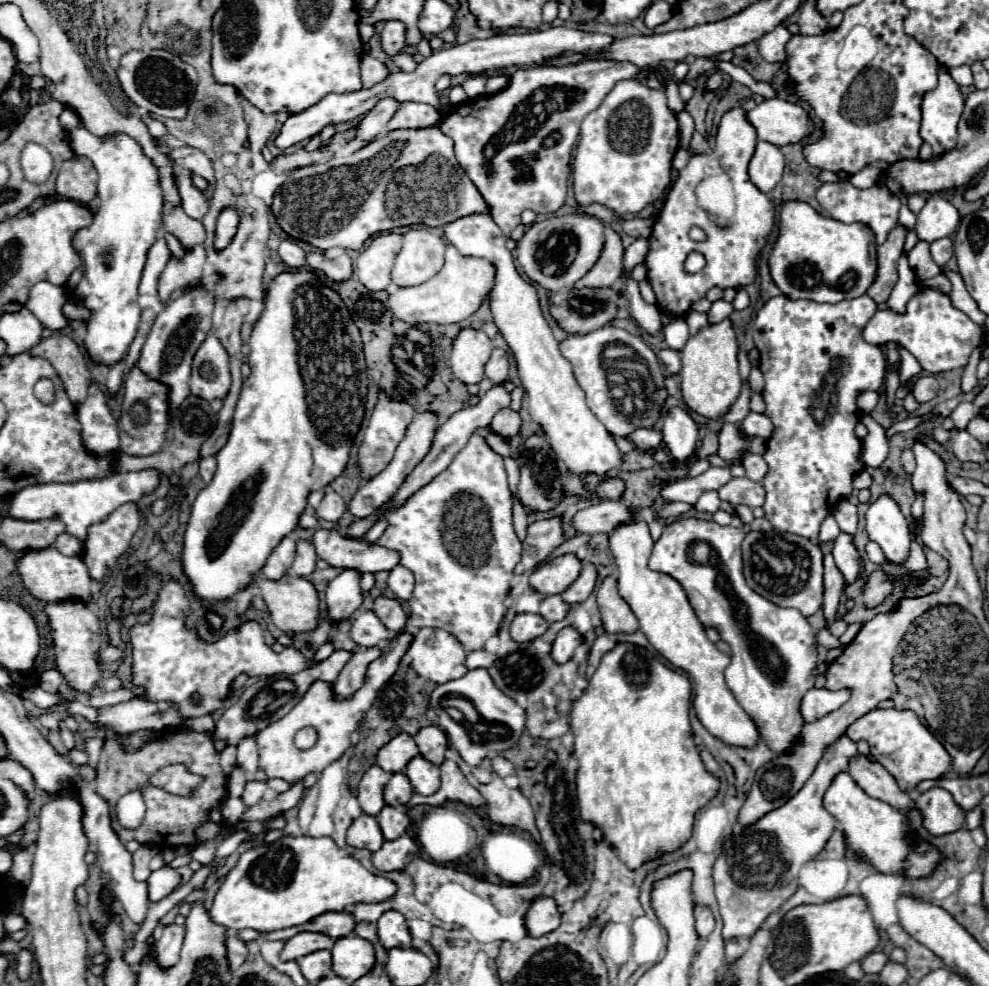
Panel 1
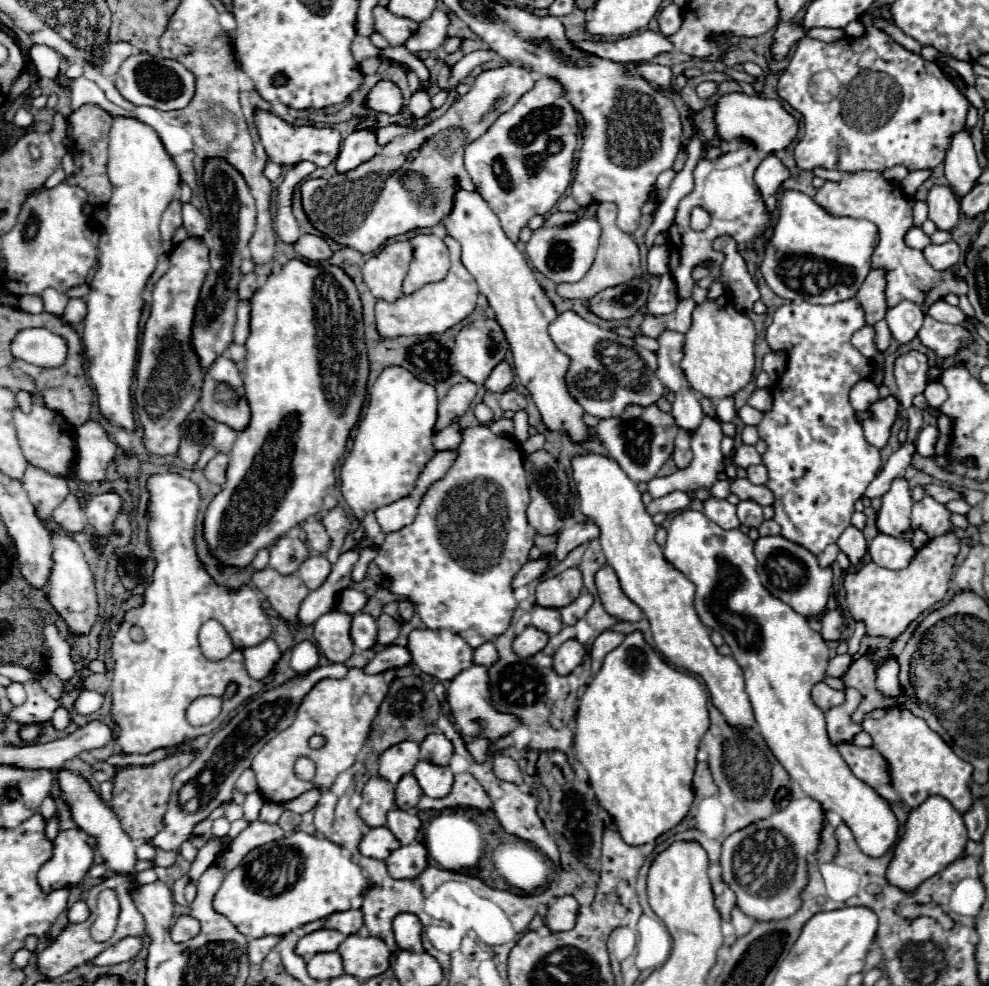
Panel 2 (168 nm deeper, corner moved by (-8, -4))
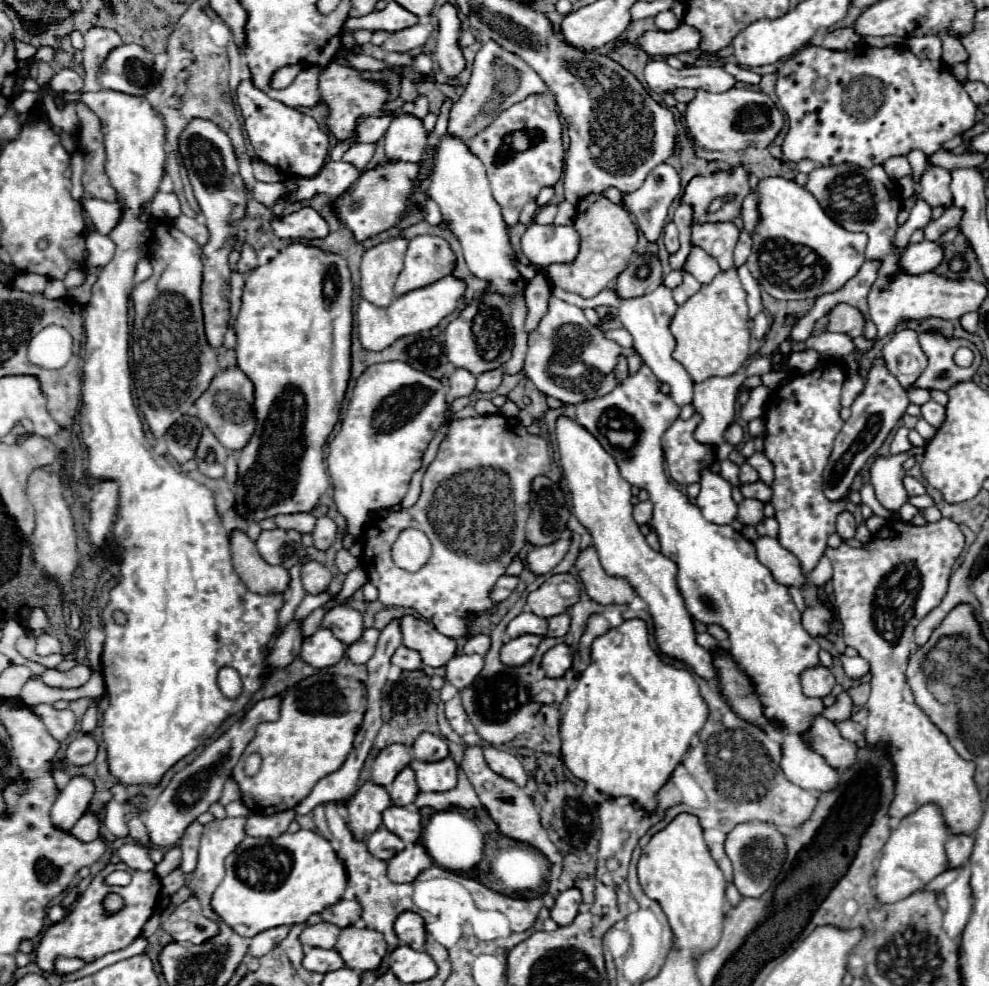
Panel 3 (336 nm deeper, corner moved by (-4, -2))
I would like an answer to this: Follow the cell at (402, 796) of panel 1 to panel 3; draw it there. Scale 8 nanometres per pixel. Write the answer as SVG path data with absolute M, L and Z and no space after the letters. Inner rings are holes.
M409 766L405 770L401 770L401 774L397 774L393 784L387 786L387 792L389 792L395 806L407 806L407 804L415 802L419 788L417 788L413 770Z

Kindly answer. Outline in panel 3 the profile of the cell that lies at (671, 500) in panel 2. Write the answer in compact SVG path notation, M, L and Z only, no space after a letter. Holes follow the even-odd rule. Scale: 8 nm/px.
M647 500L647 502L635 504L635 508L633 508L633 518L635 518L635 522L637 522L639 526L647 524L647 522L651 520L651 502Z

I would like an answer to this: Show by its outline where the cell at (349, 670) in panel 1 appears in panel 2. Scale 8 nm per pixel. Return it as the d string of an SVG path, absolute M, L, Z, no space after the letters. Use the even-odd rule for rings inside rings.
M387 646L385 650L377 652L373 656L373 660L369 660L369 664L363 668L365 674L379 674L379 672L387 672L387 670L395 670L405 666L411 660L409 650L401 648L401 646Z

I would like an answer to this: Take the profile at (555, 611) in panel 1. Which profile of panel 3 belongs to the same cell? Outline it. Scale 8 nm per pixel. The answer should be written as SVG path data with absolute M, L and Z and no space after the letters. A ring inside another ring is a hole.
M521 612L517 618L513 618L507 624L507 636L509 638L517 638L521 634L545 636L545 632L547 632L547 620L535 616L533 612Z

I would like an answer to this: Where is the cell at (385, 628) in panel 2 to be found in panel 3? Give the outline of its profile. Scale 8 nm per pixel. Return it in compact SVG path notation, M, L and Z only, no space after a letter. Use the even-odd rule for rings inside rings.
M375 628L365 630L363 636L357 642L347 646L347 652L345 652L347 658L353 664L367 664L371 660L371 656L373 656L375 646L377 646L377 638L379 638L379 630L375 630Z

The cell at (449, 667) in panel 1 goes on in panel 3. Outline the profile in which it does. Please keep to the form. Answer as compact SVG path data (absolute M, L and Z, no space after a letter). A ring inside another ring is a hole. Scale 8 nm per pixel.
M401 616L399 628L403 634L403 644L421 654L427 666L445 666L455 656L455 640L433 630L433 626L415 616Z

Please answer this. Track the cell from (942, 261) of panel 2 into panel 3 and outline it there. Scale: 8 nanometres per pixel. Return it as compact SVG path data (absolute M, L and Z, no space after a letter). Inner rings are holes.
M917 242L909 244L899 254L899 266L905 274L925 274L931 272L943 260L943 248L937 242Z

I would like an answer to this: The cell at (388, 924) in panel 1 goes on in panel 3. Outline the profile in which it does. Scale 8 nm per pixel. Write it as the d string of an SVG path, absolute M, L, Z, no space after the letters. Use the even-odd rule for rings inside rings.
M403 912L395 922L395 932L397 932L401 944L411 946L413 950L423 950L425 922L417 912Z

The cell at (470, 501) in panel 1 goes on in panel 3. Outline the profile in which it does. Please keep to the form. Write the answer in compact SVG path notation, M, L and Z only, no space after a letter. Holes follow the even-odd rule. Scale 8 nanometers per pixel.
M489 414L453 420L445 440L437 450L437 456L423 474L423 490L417 504L407 510L395 510L385 518L373 516L369 520L369 526L365 526L361 560L363 570L367 568L369 582L379 590L379 602L383 606L413 608L441 634L463 638L469 628L469 612L485 614L495 608L489 592L495 586L497 578L505 574L505 568L511 564L511 560L525 546L525 522L531 510L531 484L533 478L547 476L549 468L551 460L545 438L539 434L529 434L527 428L517 422L517 418ZM405 528L417 528L425 532L433 544L433 554L429 562L415 574L401 570L391 560L391 544Z

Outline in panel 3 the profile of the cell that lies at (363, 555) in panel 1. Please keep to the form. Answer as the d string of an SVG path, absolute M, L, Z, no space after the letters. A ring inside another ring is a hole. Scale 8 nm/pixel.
M303 512L303 514L275 516L273 522L281 530L295 530L295 532L301 532L301 534L311 534L317 520L315 520L315 516L311 512Z

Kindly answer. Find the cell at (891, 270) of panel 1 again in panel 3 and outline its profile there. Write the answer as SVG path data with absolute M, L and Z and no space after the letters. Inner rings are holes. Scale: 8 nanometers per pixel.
M837 304L827 312L827 332L843 332L849 334L851 338L857 338L863 334L863 326L865 320L861 316L861 312L857 312L855 308L851 308L849 304Z

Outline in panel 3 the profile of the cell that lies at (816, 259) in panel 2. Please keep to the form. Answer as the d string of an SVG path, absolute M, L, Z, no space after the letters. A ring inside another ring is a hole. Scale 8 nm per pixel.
M769 176L761 178L757 188L759 196L759 224L755 226L751 240L751 256L747 260L747 268L753 274L753 278L761 284L761 288L777 298L777 300L807 300L807 298L819 298L827 292L839 290L847 280L851 280L861 264L865 262L865 246L867 246L867 236L865 234L855 234L847 232L839 224L835 224L819 206L819 202L809 194L803 186L795 184L793 180L785 180L779 176Z

